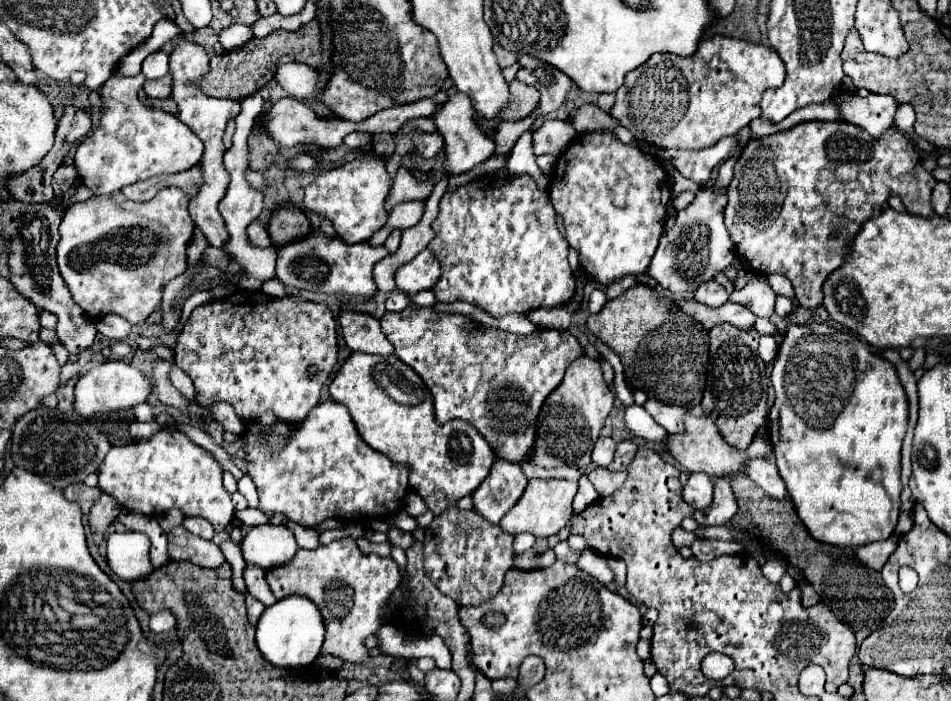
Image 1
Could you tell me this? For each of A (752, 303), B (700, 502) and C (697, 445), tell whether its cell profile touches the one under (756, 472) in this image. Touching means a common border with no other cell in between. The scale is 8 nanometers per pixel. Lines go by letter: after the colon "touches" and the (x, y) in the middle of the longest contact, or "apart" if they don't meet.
A: apart
B: apart
C: touches (755, 459)

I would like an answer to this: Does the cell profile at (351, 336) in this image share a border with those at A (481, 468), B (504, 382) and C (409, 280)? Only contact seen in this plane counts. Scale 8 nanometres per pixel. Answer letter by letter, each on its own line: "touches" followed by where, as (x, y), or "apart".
A: touches (372, 353)
B: touches (385, 336)
C: apart

